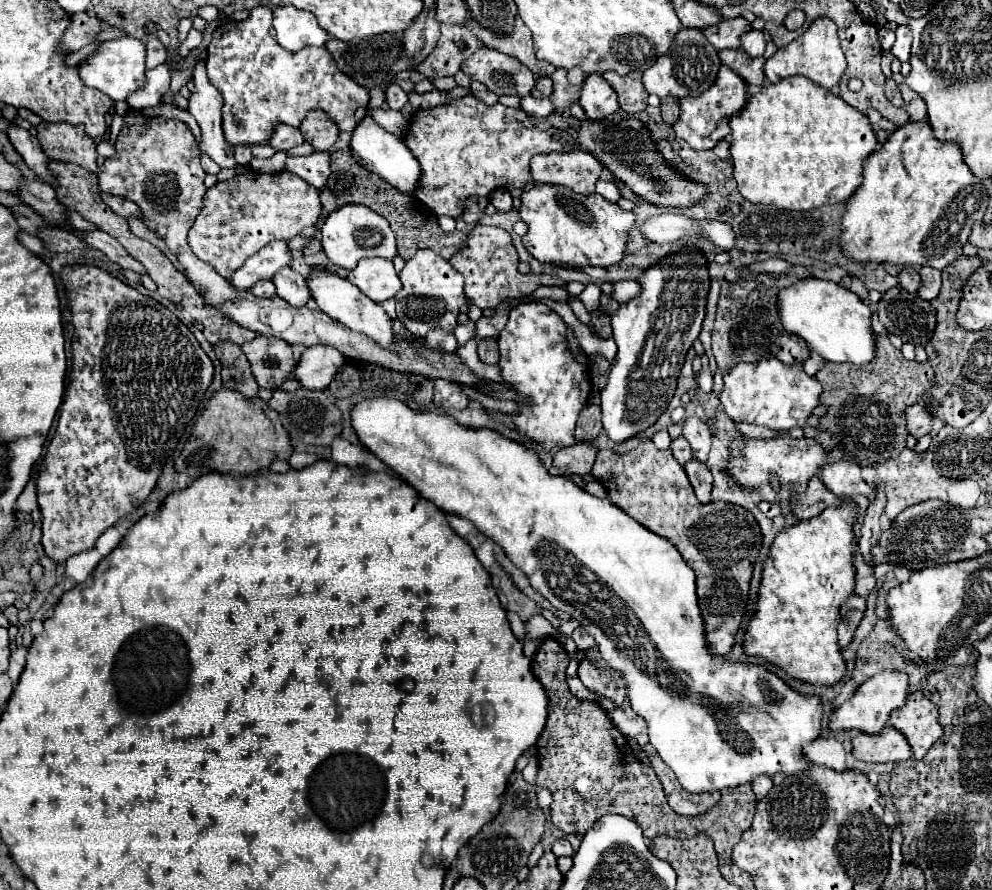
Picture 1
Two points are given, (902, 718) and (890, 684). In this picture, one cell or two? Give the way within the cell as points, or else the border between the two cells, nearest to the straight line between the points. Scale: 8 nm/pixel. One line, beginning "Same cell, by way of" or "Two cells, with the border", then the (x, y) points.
Two cells, with the border (889, 725), (889, 715), (893, 711), (900, 709), (905, 704), (908, 694)

